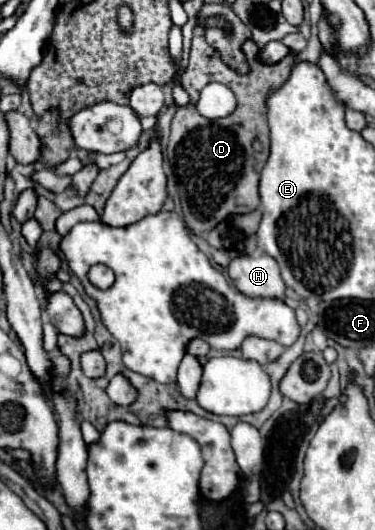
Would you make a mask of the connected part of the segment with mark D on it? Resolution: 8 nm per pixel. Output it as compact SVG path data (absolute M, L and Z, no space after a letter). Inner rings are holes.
M193 35L189 65L181 75L181 85L189 93L191 105L185 109L177 109L173 117L167 157L171 161L173 173L177 177L183 177L183 181L177 181L181 183L179 185L181 211L187 229L191 229L195 235L213 231L229 215L251 213L259 207L259 193L257 193L259 175L263 165L267 163L267 153L271 143L269 125L267 125L267 97L273 89L279 89L287 81L297 55L291 53L287 59L269 65L259 61L261 49L253 39L245 41L243 49L253 69L249 75L233 73L221 61L219 53L205 43L205 35ZM211 81L221 81L237 97L237 109L225 119L205 119L195 109L201 89Z

